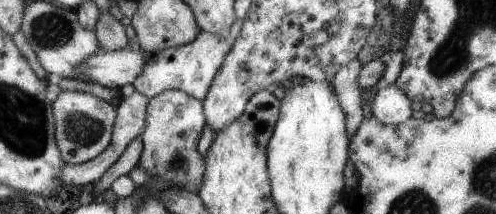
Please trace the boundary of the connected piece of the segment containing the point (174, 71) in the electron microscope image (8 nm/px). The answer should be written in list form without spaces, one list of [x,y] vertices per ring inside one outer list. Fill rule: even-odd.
[[[200,30],[192,40],[183,45],[145,53],[146,62],[142,72],[132,83],[135,92],[150,98],[165,90],[181,90],[195,99],[202,100],[233,40],[233,37],[228,35],[216,36]]]

